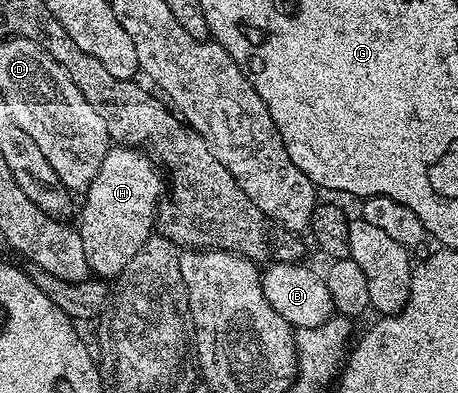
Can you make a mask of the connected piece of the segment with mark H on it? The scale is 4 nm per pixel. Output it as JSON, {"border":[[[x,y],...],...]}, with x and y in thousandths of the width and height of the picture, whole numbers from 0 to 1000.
{"border":[[[253,366],[236,377],[229,405],[221,415],[221,435],[203,455],[203,466],[179,494],[181,524],[170,524],[172,565],[168,580],[177,598],[177,628],[186,628],[186,659],[192,687],[216,710],[251,710],[269,692],[269,682],[308,639],[308,628],[334,601],[338,547],[347,539],[347,514],[360,491],[360,461],[336,410],[308,379],[284,369]]]}

